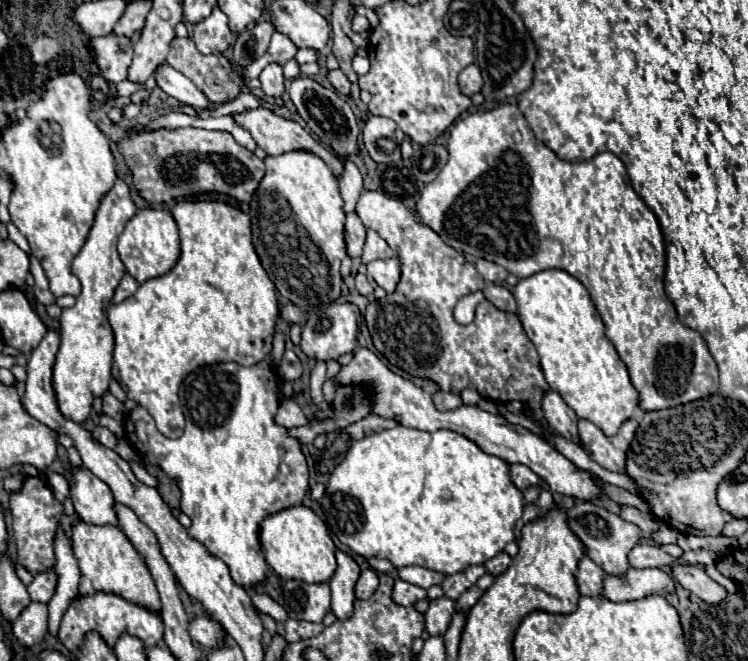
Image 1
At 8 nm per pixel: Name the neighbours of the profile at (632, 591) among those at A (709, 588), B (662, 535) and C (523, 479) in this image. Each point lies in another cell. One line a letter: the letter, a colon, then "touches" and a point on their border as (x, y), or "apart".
A: touches (671, 576)
B: apart
C: apart

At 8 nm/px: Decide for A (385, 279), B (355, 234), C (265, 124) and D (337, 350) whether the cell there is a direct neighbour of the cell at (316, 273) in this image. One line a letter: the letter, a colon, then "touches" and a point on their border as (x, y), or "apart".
A: apart
B: touches (343, 235)
C: touches (309, 151)
D: touches (324, 307)

